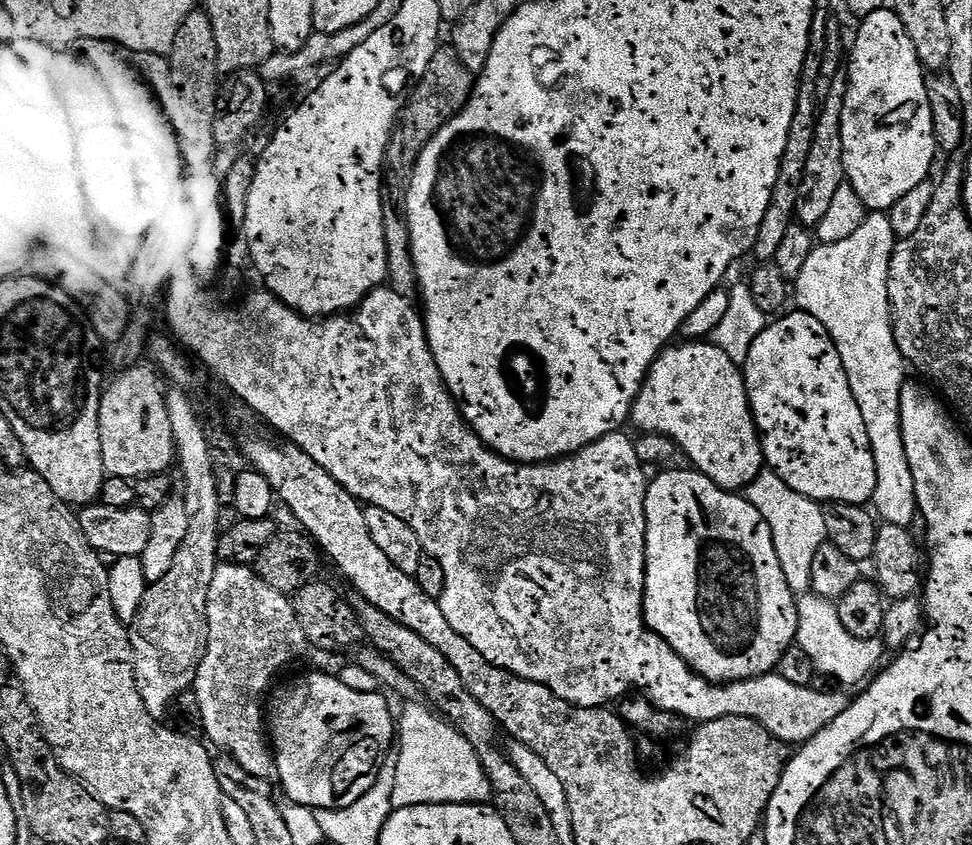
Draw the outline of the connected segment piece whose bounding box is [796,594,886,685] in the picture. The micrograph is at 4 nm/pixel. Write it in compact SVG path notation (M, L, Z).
M809 594L799 597L796 609L798 610L796 644L802 650L806 650L806 654L810 654L810 662L814 662L819 675L827 676L837 685L860 683L863 685L877 671L876 663L883 658L884 652L886 653L883 639L854 638L854 634L850 634L850 630L842 626L842 618L838 618L836 604L821 596Z

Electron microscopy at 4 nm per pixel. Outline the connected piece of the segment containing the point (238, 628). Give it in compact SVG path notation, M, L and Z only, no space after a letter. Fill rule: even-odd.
M217 563L208 595L208 645L202 666L198 666L194 691L198 706L202 706L204 736L212 739L221 753L232 756L246 774L254 774L254 778L271 781L276 776L276 757L266 735L266 697L277 683L276 675L287 664L294 663L308 647L302 626L298 626L294 606L285 593L271 588L255 567Z

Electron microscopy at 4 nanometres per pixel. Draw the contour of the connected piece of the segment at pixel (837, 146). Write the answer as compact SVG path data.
M840 66L832 78L826 98L819 112L815 124L814 143L810 148L810 155L806 160L806 171L803 174L801 189L795 207L797 223L805 227L815 228L820 224L825 214L830 210L831 201L838 188L846 182L845 162L842 158L841 120L842 108L845 105L845 94L848 89L848 69Z

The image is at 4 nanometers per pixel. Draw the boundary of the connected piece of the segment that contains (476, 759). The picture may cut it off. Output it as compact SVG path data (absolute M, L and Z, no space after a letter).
M408 702L404 713L398 716L398 751L396 752L396 773L394 774L393 809L422 806L423 804L482 804L493 799L492 783L484 772L479 754L466 742L464 735L437 714L427 703Z

